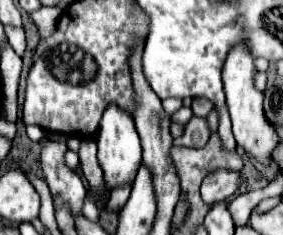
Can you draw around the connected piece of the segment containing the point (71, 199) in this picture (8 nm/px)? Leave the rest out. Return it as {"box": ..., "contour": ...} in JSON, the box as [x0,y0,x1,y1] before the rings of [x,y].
{"box":[41,140,87,218],"contour":[[[49,140],[47,146],[41,150],[41,168],[45,180],[53,194],[55,208],[67,208],[73,218],[83,214],[83,202],[87,198],[87,188],[83,180],[65,166],[63,156],[67,152],[65,142]]]}

